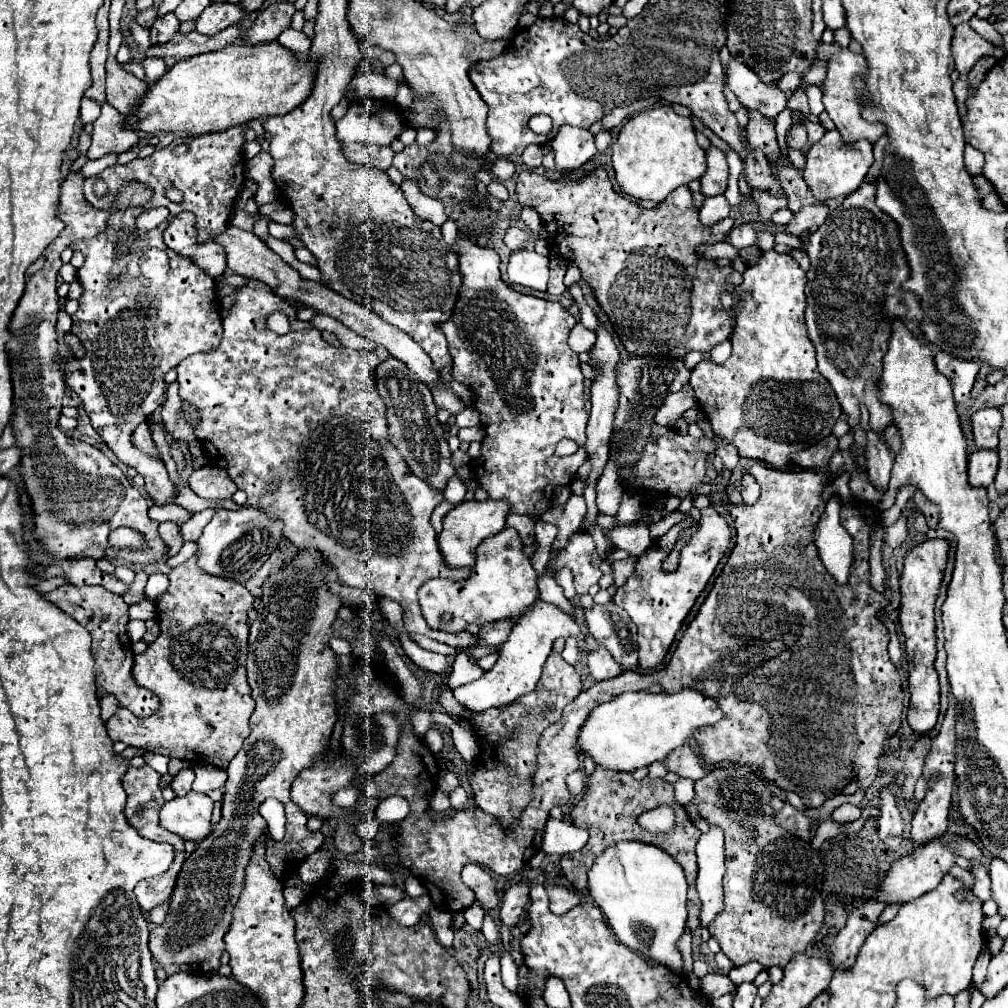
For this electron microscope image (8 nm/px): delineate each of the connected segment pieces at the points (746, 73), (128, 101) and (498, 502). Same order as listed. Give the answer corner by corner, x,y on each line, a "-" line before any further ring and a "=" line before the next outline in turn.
731,61
725,69
727,77
727,87
737,95
741,105
745,105
749,111
759,111
765,117
777,117
787,103
785,93
775,85
775,87
765,87
757,75
745,63
741,61
=
113,55
107,57
107,103
115,107
121,115
133,111
139,99
145,95
147,83
137,79
133,73
125,71
=
485,499
485,501
463,501
455,505
443,519
443,531
439,533
439,547
449,563
449,567
473,567
475,551
485,537
497,535
505,529
507,515
511,511
511,503
507,499

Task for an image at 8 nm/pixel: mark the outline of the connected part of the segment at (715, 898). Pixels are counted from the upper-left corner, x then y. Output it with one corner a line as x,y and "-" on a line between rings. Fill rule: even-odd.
709,825
709,829
701,835
697,843
697,893
703,903
701,909
701,927
707,927
721,911
723,887
721,879
725,873
725,841
723,829
717,825

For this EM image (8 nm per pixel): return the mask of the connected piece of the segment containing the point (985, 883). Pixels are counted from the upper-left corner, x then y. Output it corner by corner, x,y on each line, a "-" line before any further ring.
971,861
969,867
967,867
967,871
975,877
975,885
973,885
971,891
973,891
981,901
991,899
991,891
989,891
989,873
987,873
987,869
985,869
981,863

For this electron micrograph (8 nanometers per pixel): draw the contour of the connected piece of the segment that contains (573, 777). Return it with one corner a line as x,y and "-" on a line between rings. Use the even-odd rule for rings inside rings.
577,770
566,778
566,784
571,796
577,796
585,789
586,778
581,770

